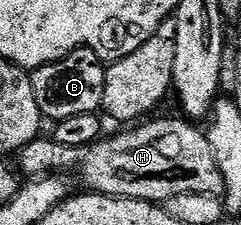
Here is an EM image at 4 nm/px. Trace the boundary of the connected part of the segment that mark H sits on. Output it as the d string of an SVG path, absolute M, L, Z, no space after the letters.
M186 118L179 119L155 119L152 123L143 121L134 129L123 129L120 135L112 139L100 138L98 143L92 143L89 147L66 147L55 142L51 137L40 137L23 150L18 152L17 166L24 176L46 177L56 173L67 173L76 167L88 192L100 195L112 195L113 197L133 197L144 199L150 203L166 204L173 197L181 197L181 193L209 193L222 196L223 174L217 165L217 157L213 157L213 149L209 149L209 141L202 130L199 131L194 122Z

